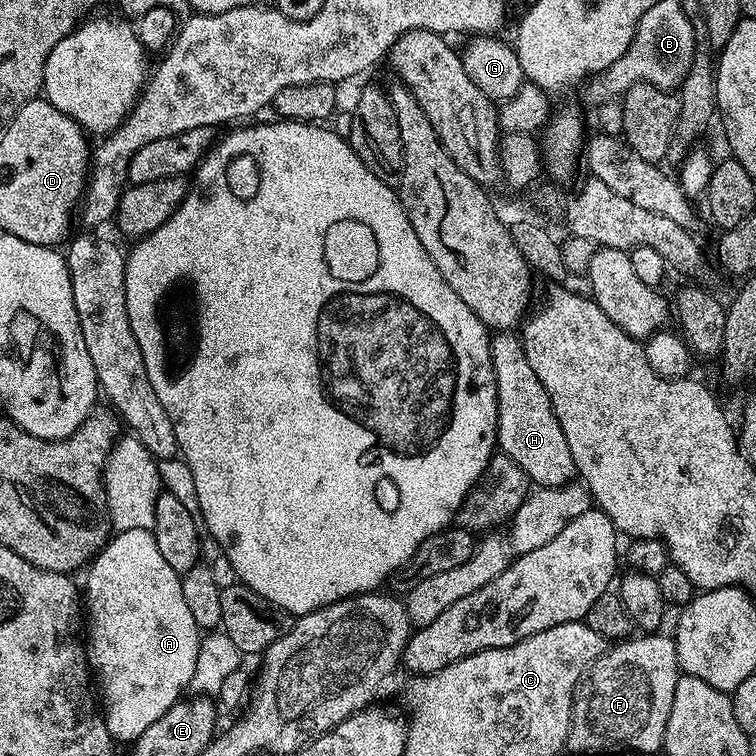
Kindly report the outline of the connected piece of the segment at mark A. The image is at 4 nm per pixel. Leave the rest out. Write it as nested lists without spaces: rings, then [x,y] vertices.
[[[149,529],[116,532],[108,543],[96,553],[91,563],[87,565],[87,572],[86,640],[88,643],[88,662],[94,673],[95,683],[98,685],[99,695],[102,697],[102,715],[106,722],[106,730],[111,734],[113,741],[128,740],[127,742],[134,742],[142,734],[146,734],[146,729],[154,726],[154,722],[158,722],[158,718],[162,718],[162,714],[166,714],[166,710],[170,710],[170,706],[177,704],[189,691],[194,678],[194,666],[198,666],[198,650],[202,639],[202,629],[194,622],[194,617],[190,614],[189,607],[186,606],[186,598],[182,598],[181,573],[170,570],[170,565],[166,563],[166,558],[162,558],[161,552],[158,551],[158,542],[154,542]]]

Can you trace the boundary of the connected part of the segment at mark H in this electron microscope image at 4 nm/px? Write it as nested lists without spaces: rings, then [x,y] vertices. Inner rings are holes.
[[[512,330],[497,331],[490,339],[490,358],[498,394],[496,443],[499,451],[509,456],[533,485],[560,488],[573,483],[576,467],[574,458],[570,458],[566,434],[562,434],[550,398],[526,359],[523,339]]]

